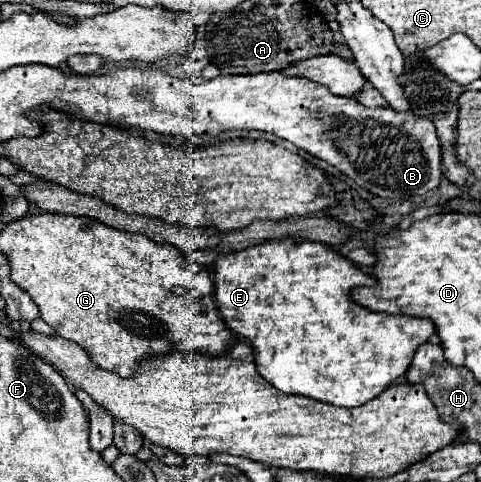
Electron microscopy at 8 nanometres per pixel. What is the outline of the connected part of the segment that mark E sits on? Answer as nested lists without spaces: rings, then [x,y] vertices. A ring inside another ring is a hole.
[[[265,241],[261,245],[255,247],[247,247],[241,251],[233,251],[227,255],[219,255],[217,261],[213,263],[213,283],[215,283],[215,303],[217,309],[223,317],[223,323],[227,325],[227,329],[231,329],[235,335],[245,337],[251,341],[253,349],[255,349],[255,363],[257,363],[257,371],[279,391],[283,393],[295,393],[295,395],[307,395],[311,399],[317,401],[325,401],[331,405],[339,405],[339,407],[359,407],[365,401],[371,401],[373,397],[377,397],[385,387],[389,387],[393,381],[397,381],[399,377],[405,375],[407,367],[411,365],[413,353],[415,349],[429,341],[429,337],[435,333],[435,327],[429,319],[413,319],[407,315],[389,315],[389,313],[379,313],[379,311],[369,311],[367,307],[361,307],[359,303],[353,301],[351,293],[357,287],[373,287],[375,279],[367,273],[363,273],[353,261],[349,261],[347,257],[343,257],[339,251],[331,249],[329,245],[315,245],[315,241]]]

